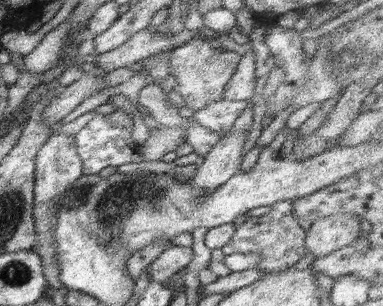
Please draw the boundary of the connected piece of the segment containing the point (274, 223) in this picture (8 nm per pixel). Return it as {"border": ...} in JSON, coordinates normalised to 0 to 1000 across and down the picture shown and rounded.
{"border":[[[726,657],[713,680],[692,699],[655,716],[616,739],[608,778],[582,807],[587,837],[603,830],[671,830],[684,840],[666,876],[692,892],[728,889],[760,876],[770,859],[799,833],[799,745],[775,729],[773,709],[762,699],[762,657]]]}

